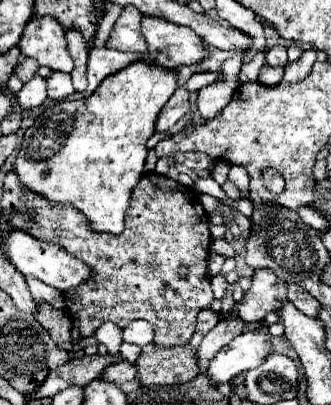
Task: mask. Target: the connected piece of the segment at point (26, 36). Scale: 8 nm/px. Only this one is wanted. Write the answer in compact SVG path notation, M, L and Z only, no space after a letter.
M33 16L21 36L21 52L35 58L41 66L49 66L59 72L73 72L73 60L67 52L67 40L63 26L51 16Z

